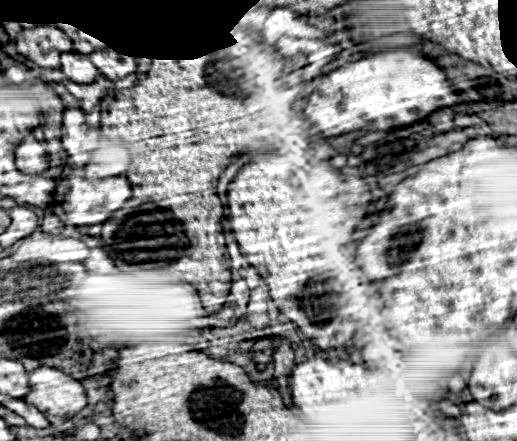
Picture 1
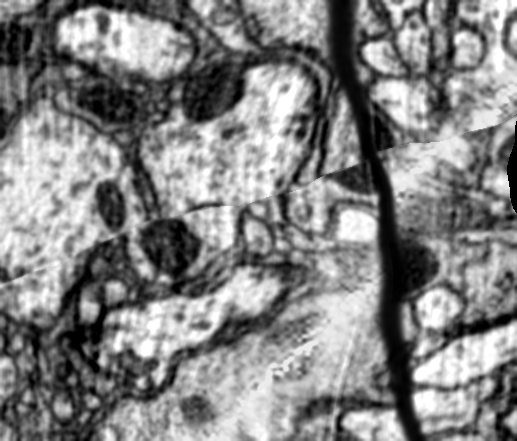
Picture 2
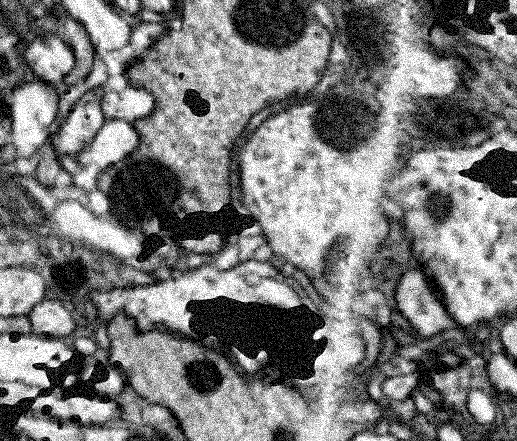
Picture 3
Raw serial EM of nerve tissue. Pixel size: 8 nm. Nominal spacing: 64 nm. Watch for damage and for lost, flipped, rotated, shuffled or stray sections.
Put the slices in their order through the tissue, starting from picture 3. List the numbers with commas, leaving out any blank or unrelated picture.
3, 2, 1

